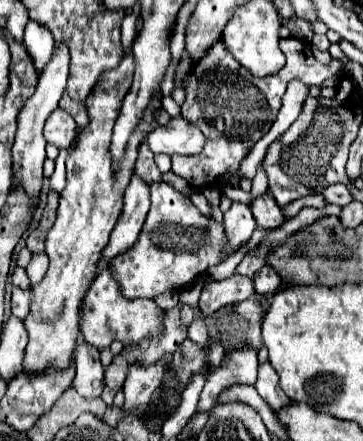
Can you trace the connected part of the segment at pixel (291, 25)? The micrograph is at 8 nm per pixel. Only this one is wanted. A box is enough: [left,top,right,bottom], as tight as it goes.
[282,16,314,43]

